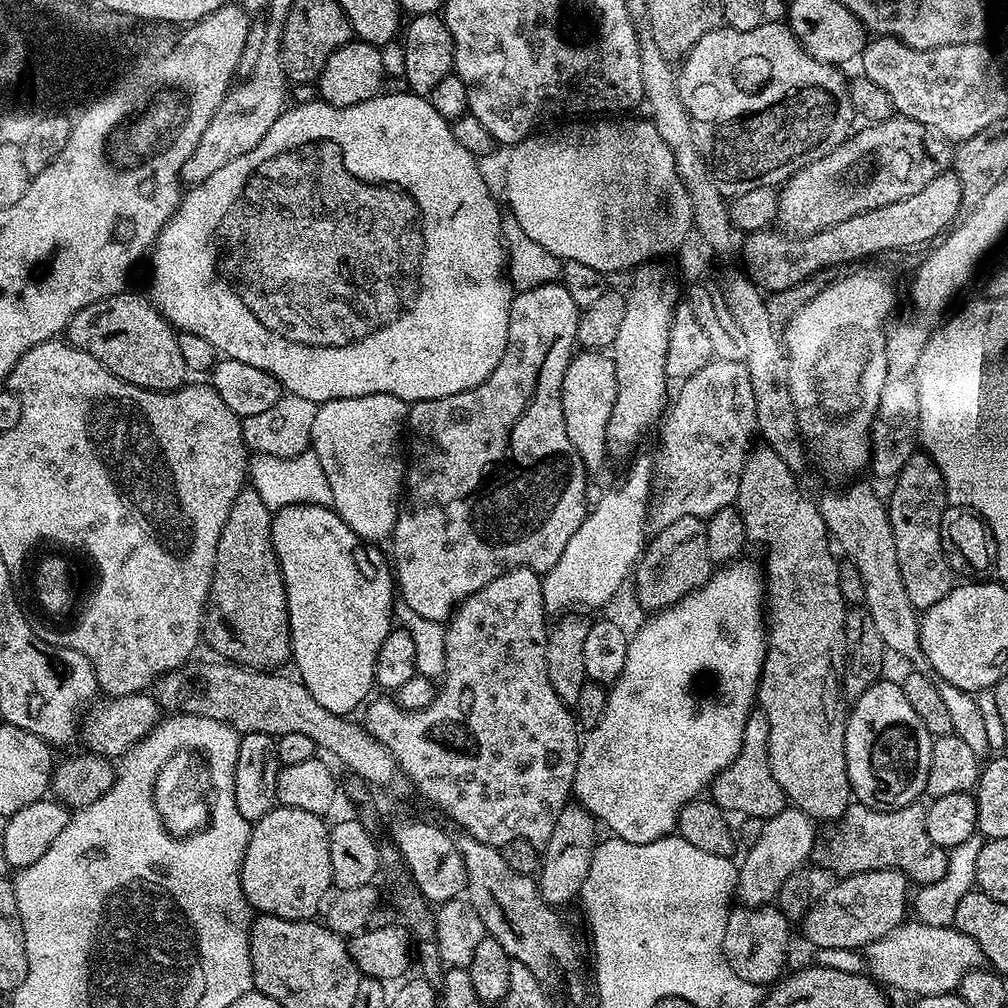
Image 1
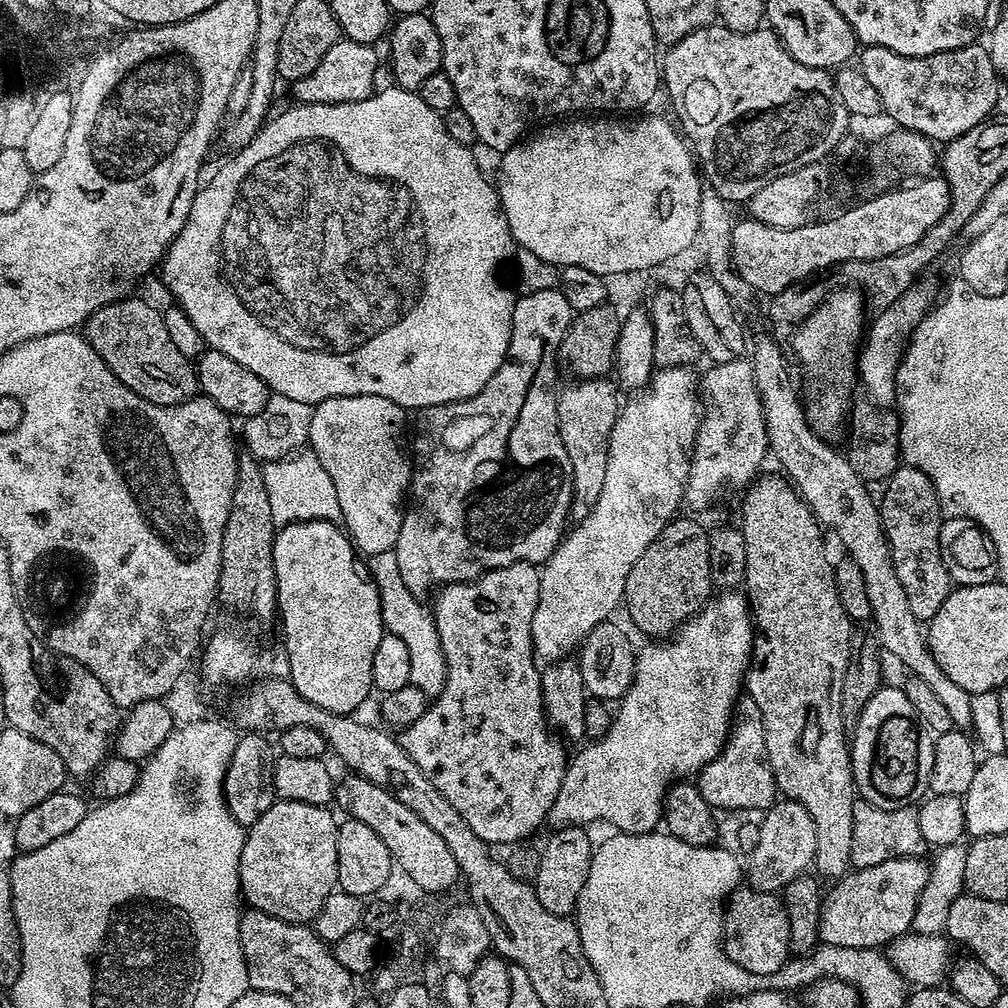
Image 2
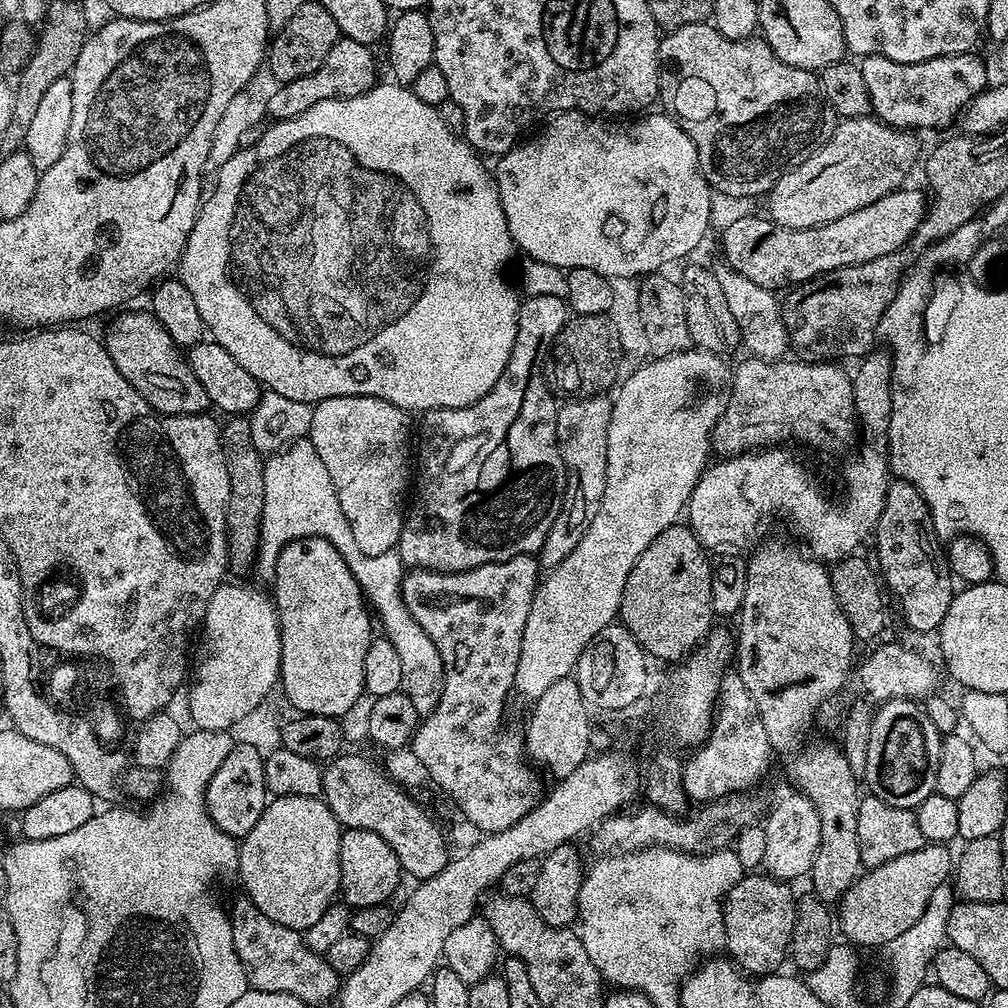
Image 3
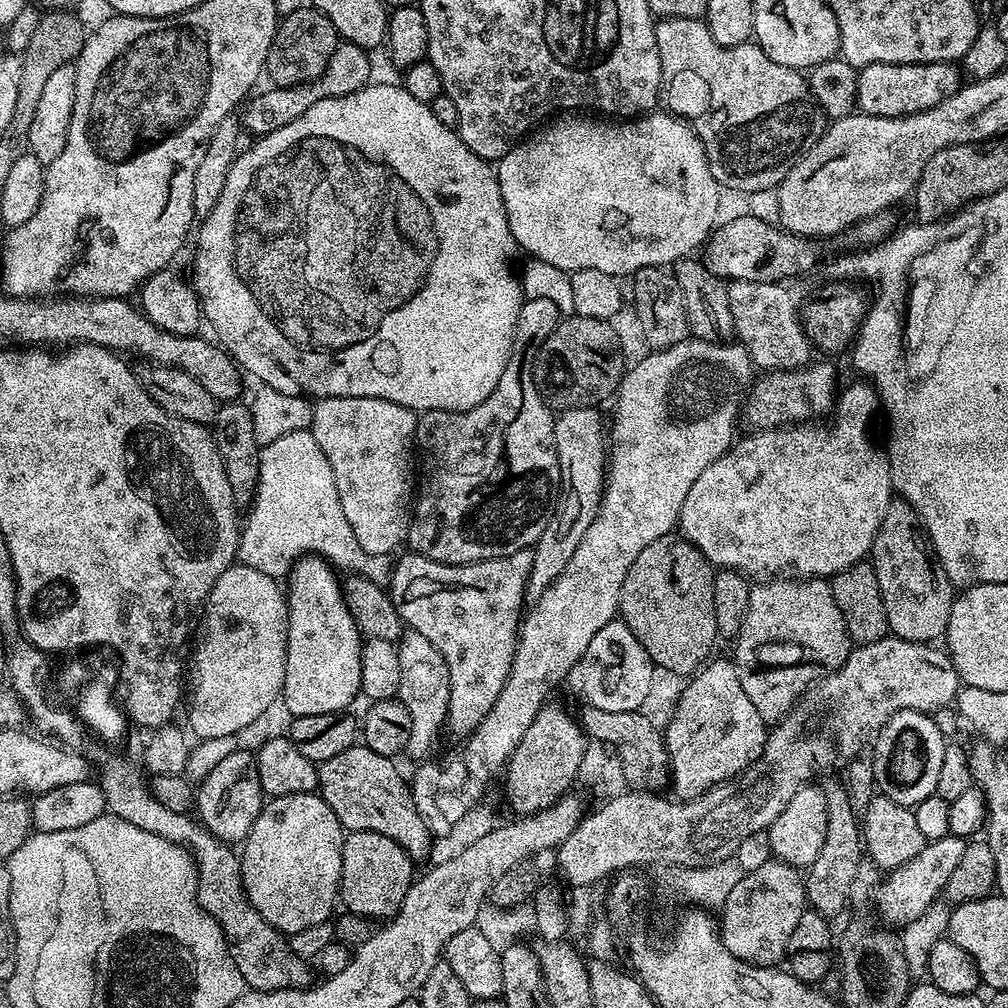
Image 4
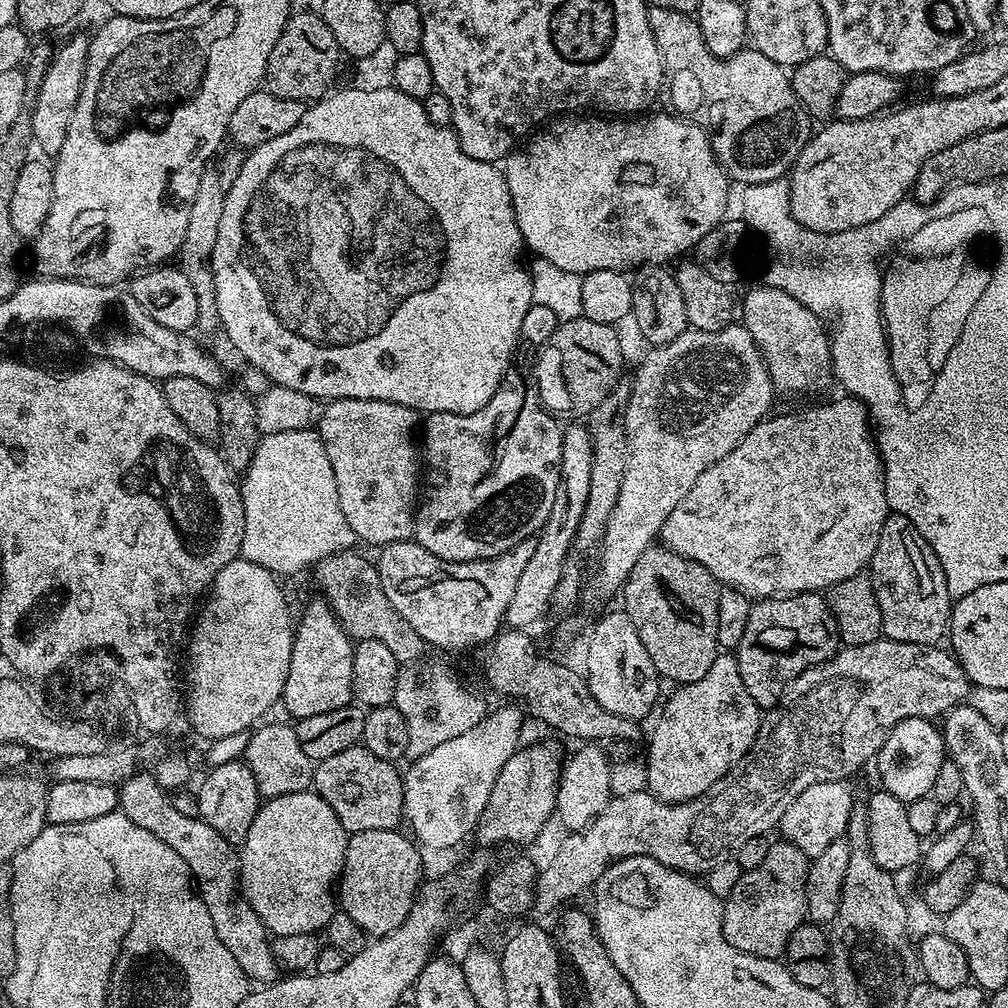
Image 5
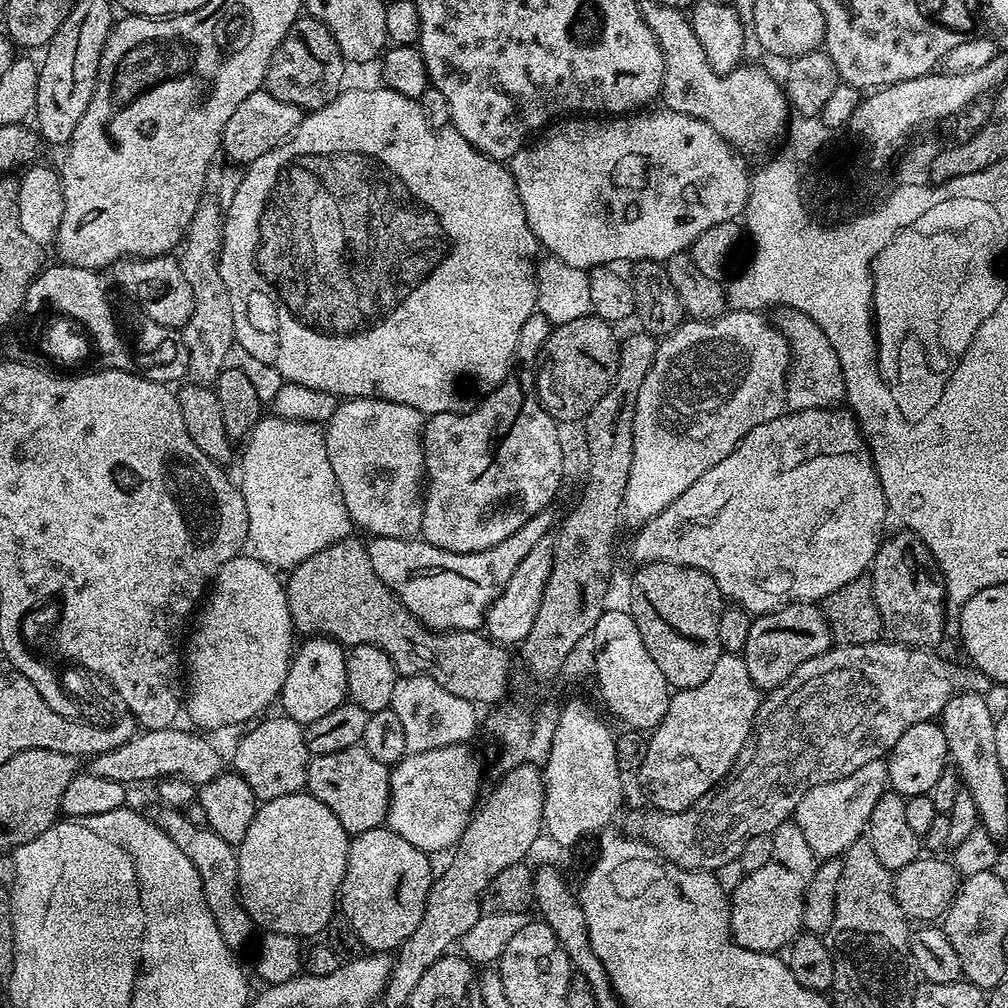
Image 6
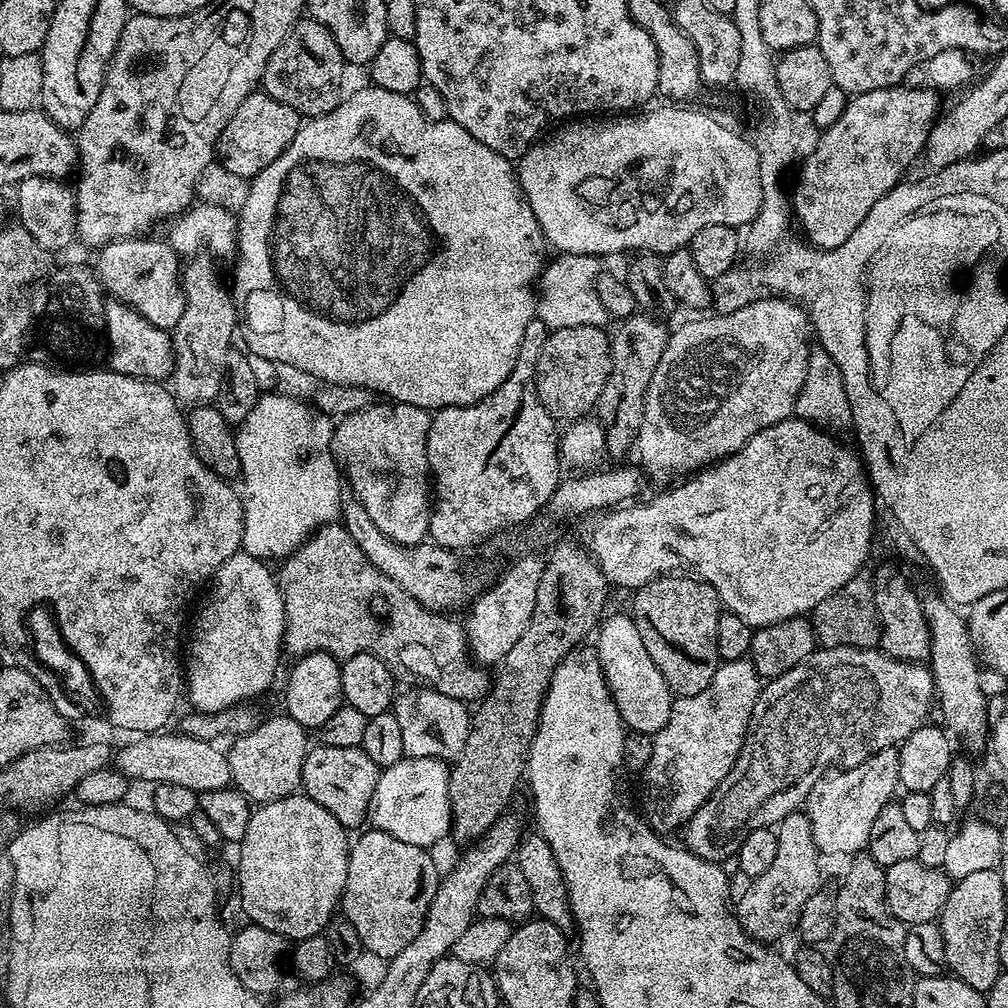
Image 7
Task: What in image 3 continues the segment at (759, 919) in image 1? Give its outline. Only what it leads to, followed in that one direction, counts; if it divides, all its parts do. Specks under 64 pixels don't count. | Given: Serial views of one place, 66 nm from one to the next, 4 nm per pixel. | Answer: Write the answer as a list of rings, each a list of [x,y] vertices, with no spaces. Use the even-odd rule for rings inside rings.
[[[746,874],[724,900],[727,955],[753,977],[779,973],[788,960],[788,943],[794,930],[798,899],[797,893],[788,888],[791,887],[785,881],[775,880],[770,875]]]

